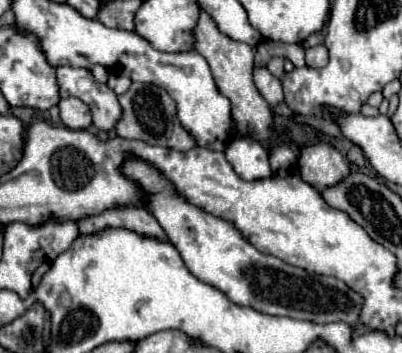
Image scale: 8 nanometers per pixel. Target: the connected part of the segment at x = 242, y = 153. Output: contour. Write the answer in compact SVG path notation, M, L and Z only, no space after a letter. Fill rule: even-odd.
M236 137L230 141L224 153L230 165L234 165L234 171L246 181L272 177L268 151L260 141L248 137Z

